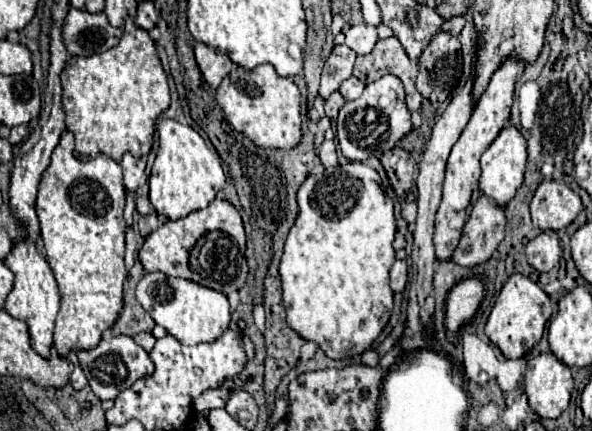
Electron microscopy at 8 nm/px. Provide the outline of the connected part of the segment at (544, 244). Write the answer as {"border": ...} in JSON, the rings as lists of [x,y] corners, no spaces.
{"border":[[[542,233],[526,245],[526,261],[540,273],[554,269],[560,261],[560,255],[562,255],[560,241],[552,233]]]}

